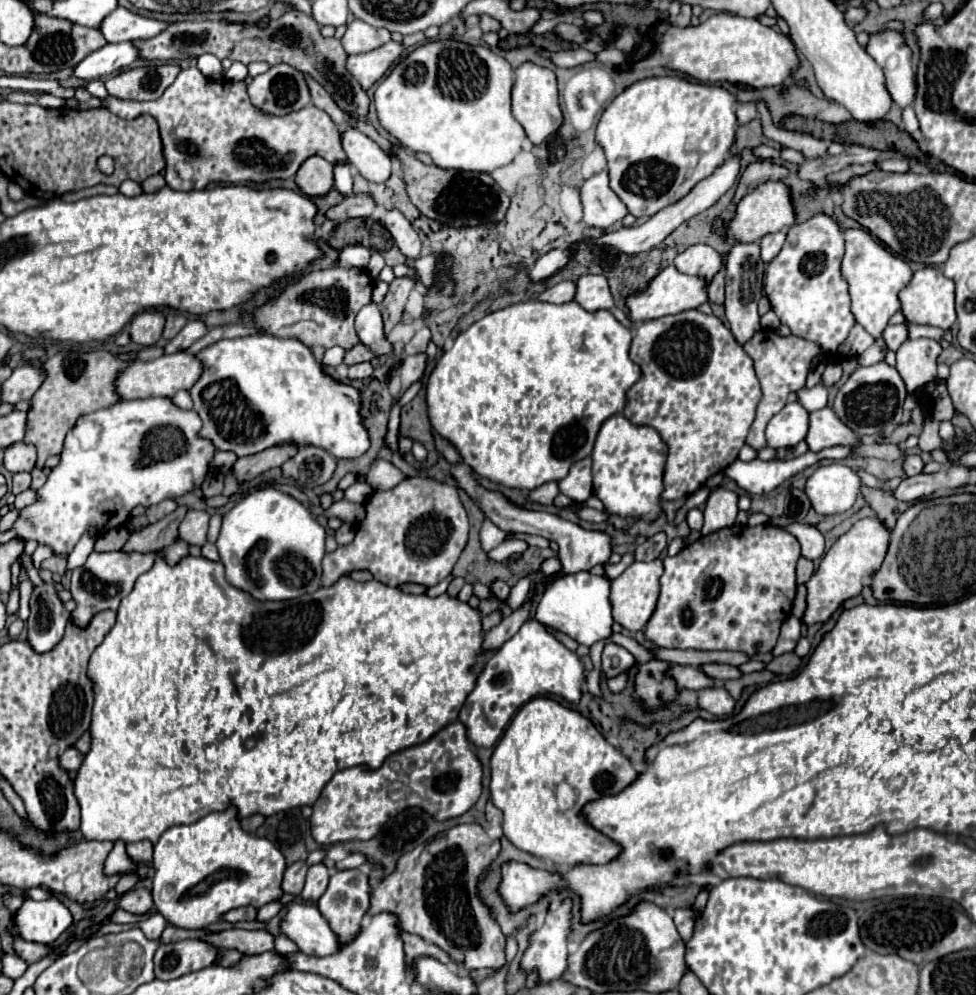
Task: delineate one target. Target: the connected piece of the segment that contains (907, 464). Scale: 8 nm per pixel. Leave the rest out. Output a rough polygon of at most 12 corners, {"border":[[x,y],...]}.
{"border":[[902,451],[902,467],[908,477],[922,471],[922,459]]}

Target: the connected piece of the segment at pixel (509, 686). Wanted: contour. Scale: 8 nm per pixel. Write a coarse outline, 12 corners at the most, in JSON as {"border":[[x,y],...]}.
{"border":[[540,621],[488,659],[458,719],[494,747],[530,699],[578,705],[586,677]]}

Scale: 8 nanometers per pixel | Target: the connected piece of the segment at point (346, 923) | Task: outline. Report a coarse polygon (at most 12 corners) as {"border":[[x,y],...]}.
{"border":[[340,869],[318,909],[342,943],[358,935],[370,905],[368,875]]}

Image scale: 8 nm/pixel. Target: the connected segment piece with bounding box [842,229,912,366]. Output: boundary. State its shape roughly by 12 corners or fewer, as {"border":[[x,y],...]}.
{"border":[[846,229],[842,275],[852,313],[888,353],[882,331],[900,309],[912,269],[866,229]]}

